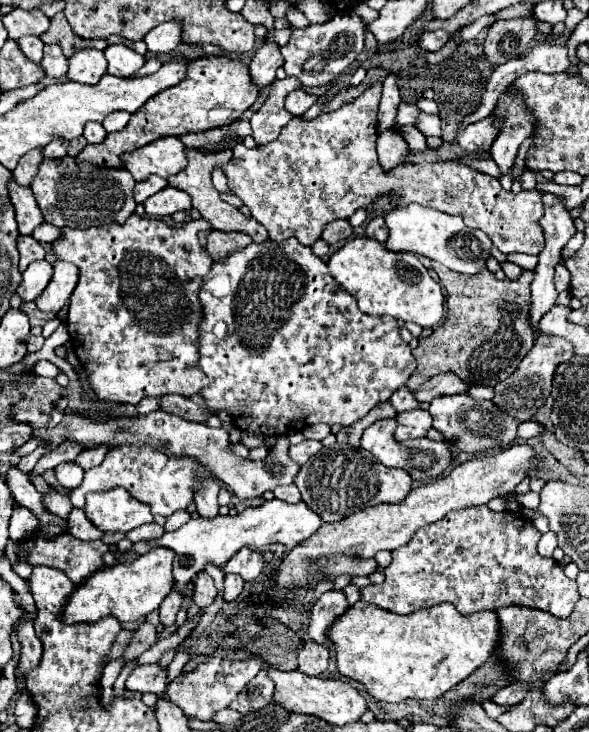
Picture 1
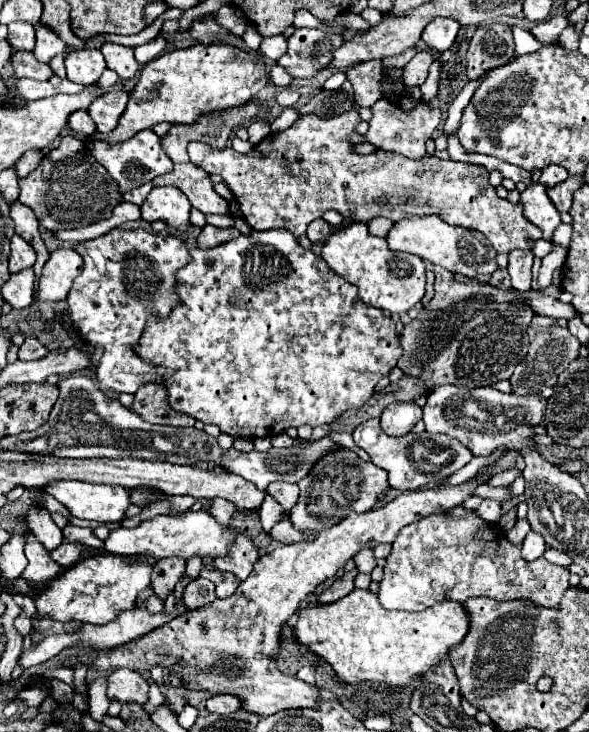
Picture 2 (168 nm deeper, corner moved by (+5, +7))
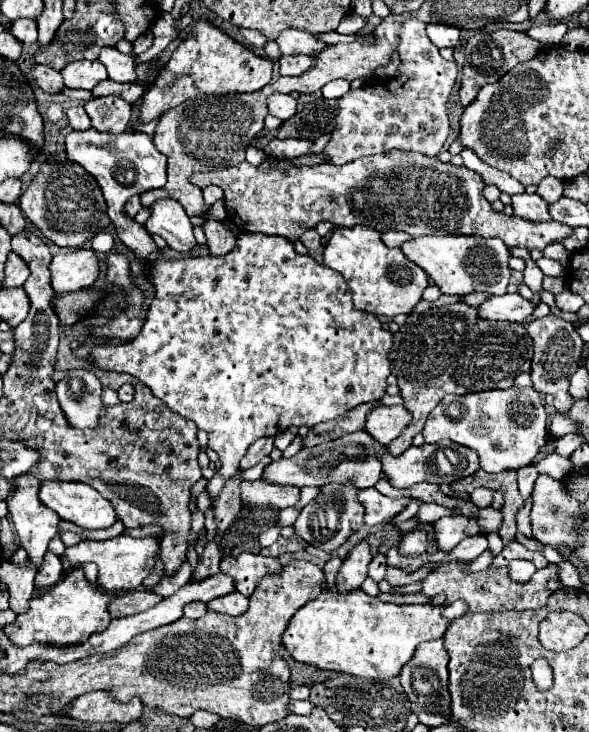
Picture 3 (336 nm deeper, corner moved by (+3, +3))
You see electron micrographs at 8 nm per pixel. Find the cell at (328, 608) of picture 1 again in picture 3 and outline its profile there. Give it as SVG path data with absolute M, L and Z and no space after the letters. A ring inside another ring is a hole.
M367 541L357 543L349 555L345 557L339 575L337 575L337 593L347 595L349 591L355 591L361 587L361 583L367 577L367 565L373 559L373 555L369 553L369 545Z

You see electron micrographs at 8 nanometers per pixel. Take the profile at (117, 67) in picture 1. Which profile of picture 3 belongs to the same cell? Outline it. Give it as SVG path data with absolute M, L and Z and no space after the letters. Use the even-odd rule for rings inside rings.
M105 47L99 53L99 61L107 67L109 79L117 83L133 83L137 79L137 63L133 55L123 55L117 47Z

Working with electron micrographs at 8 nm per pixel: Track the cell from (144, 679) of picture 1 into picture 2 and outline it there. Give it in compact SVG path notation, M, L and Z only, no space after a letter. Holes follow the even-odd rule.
M117 669L107 679L107 697L117 699L119 703L139 703L147 701L149 685L141 673L131 669Z

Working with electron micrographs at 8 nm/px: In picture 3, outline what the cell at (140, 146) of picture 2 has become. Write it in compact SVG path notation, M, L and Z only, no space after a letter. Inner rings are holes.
M93 127L87 131L71 131L65 137L65 147L67 147L67 157L69 161L75 161L79 165L83 165L99 183L99 187L103 189L105 201L107 201L107 213L109 219L113 221L113 225L117 227L117 235L119 239L135 251L135 255L139 259L149 259L151 265L155 267L151 271L151 281L155 283L155 297L149 305L147 311L147 321L143 325L143 331L139 333L139 337L135 337L129 343L123 345L95 345L89 355L85 357L89 365L97 367L97 369L105 369L105 371L123 371L123 373L131 373L133 377L137 377L141 383L145 383L147 387L151 387L153 395L163 399L165 405L179 413L185 419L191 419L199 429L203 429L205 433L209 433L209 447L219 455L221 459L221 475L225 479L229 479L231 475L235 475L239 471L239 461L241 457L247 453L249 445L255 443L259 437L275 437L283 431L287 431L289 427L313 427L321 421L329 421L329 419L337 419L341 415L345 415L349 409L361 405L361 403L369 403L369 401L377 401L385 395L385 387L387 387L387 377L389 377L389 351L393 347L393 333L381 329L381 321L371 315L371 313L363 313L357 311L353 307L353 293L351 289L345 285L345 279L339 277L337 271L317 263L315 259L311 259L309 255L299 255L293 247L291 241L287 241L285 237L279 235L263 235L263 233L241 233L239 235L239 245L223 255L223 257L213 257L213 255L205 255L205 257L189 257L189 259L163 259L157 251L157 245L153 243L151 235L145 231L143 225L137 225L135 219L125 217L125 203L129 197L133 195L141 195L149 189L157 189L157 187L165 187L167 183L167 157L163 153L159 153L153 145L153 137L145 135L145 133L133 133L133 131L125 131L119 135L111 135L111 133L97 133Z

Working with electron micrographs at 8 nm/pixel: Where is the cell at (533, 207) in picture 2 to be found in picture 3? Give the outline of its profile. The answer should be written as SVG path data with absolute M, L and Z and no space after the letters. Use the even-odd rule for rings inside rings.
M529 193L513 195L511 205L513 205L517 217L523 217L523 219L529 219L529 221L535 221L535 223L551 219L549 203L543 201L543 197L539 197L537 193L533 193L533 195L529 195Z

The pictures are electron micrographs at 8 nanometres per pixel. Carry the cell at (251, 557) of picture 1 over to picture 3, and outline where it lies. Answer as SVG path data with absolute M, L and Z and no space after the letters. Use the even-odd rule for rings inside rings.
M225 553L221 559L221 573L233 577L237 581L237 591L249 597L253 589L257 587L257 581L267 575L267 573L277 573L281 569L281 563L273 557L263 557L255 553L241 553L241 555L231 555Z

